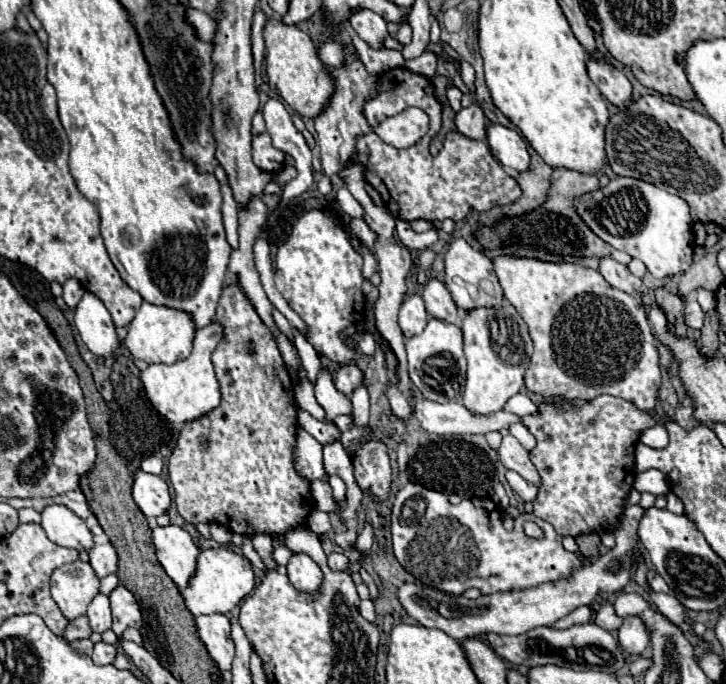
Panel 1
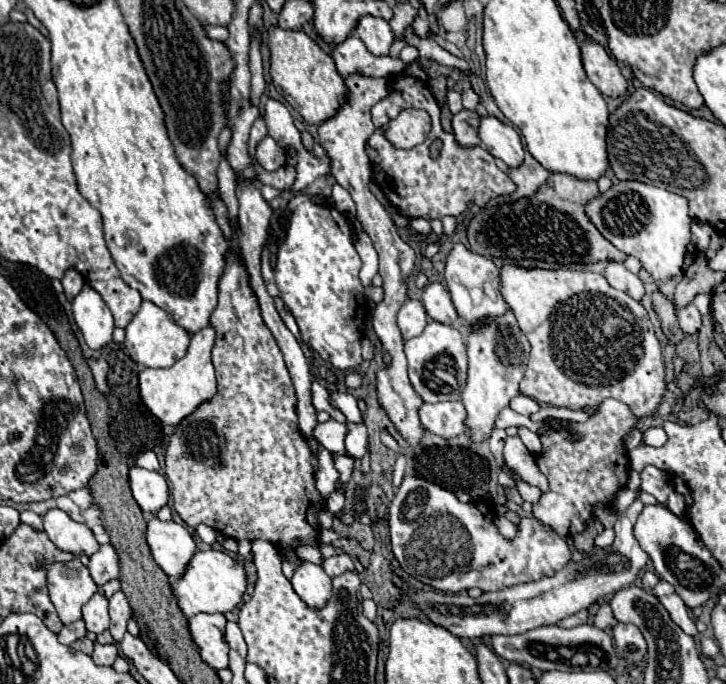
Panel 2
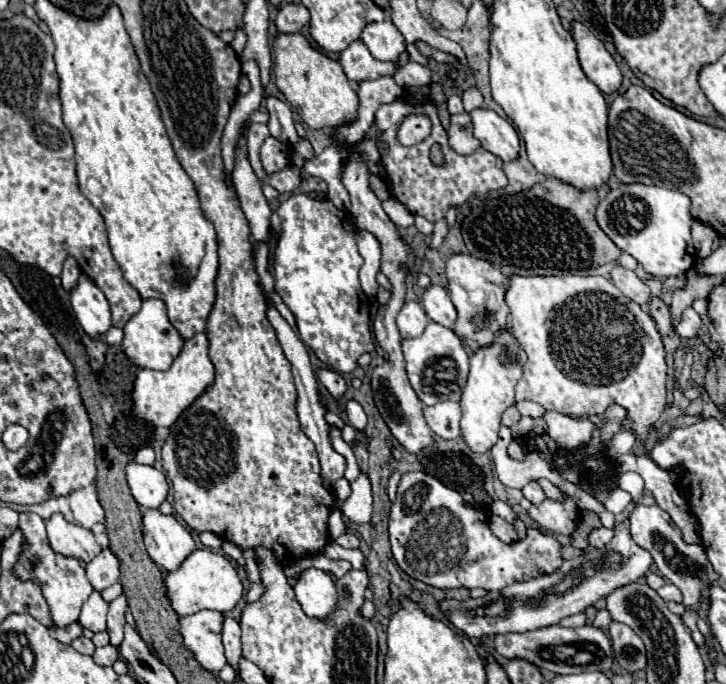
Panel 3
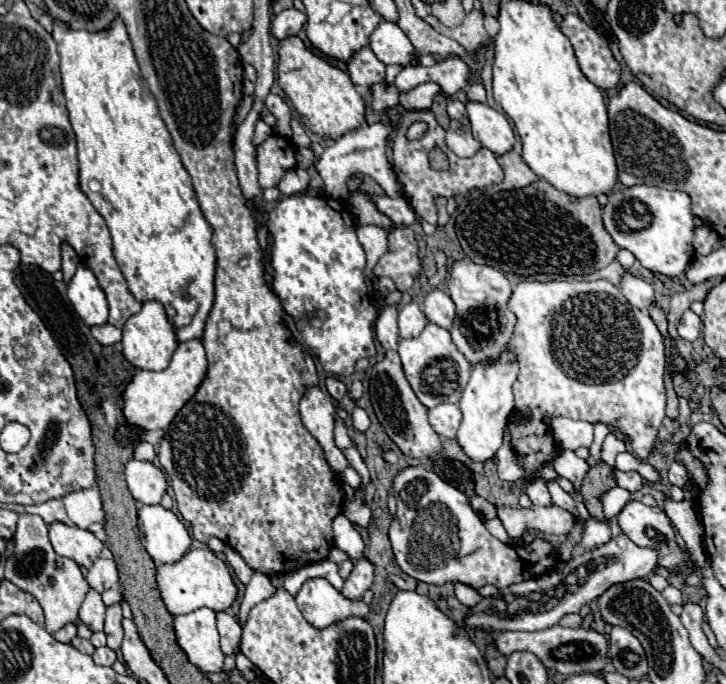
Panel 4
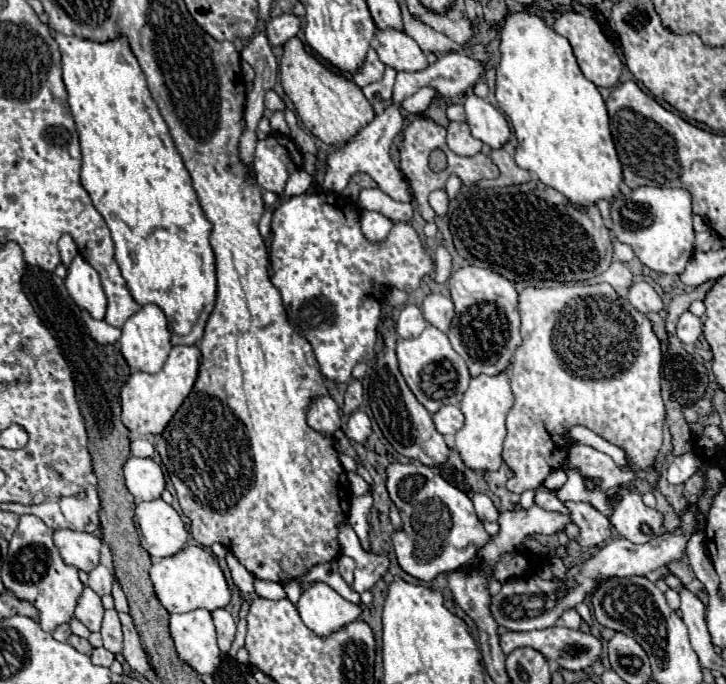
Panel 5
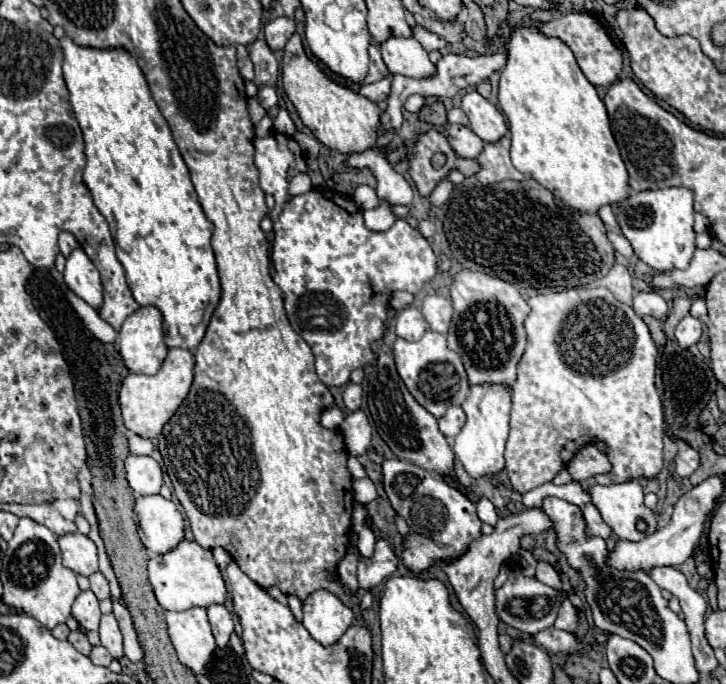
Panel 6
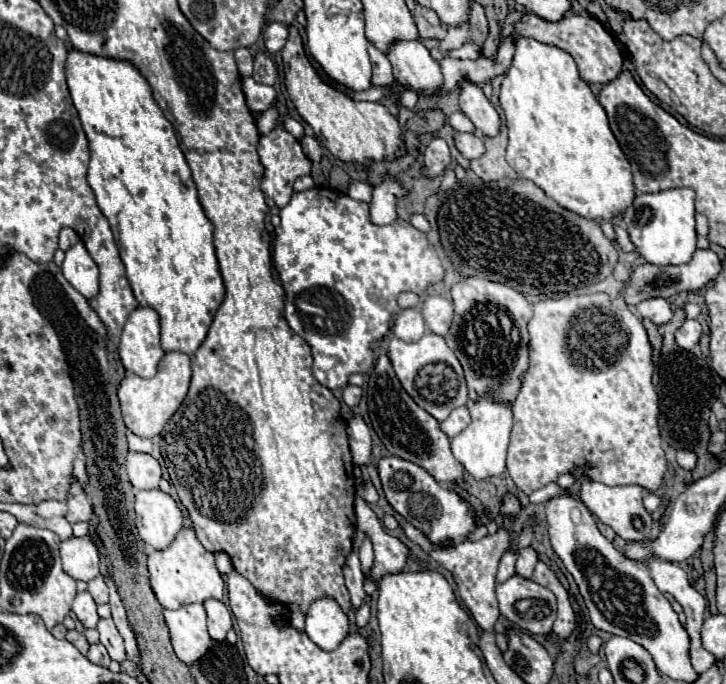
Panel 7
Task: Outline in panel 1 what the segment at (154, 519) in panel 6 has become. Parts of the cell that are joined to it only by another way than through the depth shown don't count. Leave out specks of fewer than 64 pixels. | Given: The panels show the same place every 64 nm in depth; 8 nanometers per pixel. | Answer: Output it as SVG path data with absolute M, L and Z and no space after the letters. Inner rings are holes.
M174 524L154 526L152 542L156 546L156 558L166 574L180 590L186 588L196 570L196 558L200 554L200 548L194 544L190 534Z

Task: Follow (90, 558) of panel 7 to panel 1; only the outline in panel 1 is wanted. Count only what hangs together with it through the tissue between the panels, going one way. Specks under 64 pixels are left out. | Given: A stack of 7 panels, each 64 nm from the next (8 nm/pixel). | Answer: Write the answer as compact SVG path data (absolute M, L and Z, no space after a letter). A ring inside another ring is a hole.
M50 504L42 510L42 528L46 536L64 548L74 548L74 550L86 550L94 546L92 532L88 530L86 522L80 520L72 510L60 504Z

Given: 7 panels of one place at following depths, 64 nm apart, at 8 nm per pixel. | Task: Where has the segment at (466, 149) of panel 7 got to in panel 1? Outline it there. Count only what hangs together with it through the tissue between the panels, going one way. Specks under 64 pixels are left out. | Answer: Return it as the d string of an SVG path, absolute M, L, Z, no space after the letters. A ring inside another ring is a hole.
M472 104L468 108L462 108L454 118L456 130L470 138L470 140L484 140L486 138L486 118L478 104Z

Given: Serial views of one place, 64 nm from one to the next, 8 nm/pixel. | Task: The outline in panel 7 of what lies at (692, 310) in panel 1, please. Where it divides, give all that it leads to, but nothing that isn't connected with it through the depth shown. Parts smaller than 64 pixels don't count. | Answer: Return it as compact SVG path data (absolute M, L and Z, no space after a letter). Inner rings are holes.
M686 320L682 328L676 332L676 342L680 348L692 350L698 344L700 336L702 336L702 326L698 324L698 320Z

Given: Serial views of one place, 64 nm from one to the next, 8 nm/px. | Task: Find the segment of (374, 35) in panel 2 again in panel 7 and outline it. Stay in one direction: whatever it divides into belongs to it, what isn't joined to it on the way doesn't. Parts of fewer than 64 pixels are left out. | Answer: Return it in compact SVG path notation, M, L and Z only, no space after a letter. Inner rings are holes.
M420 40L396 42L386 56L394 68L394 78L398 82L406 84L420 96L440 96L442 70Z

